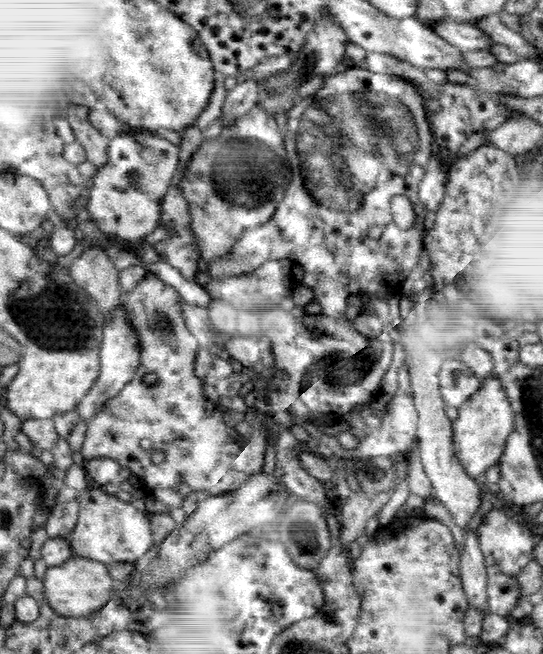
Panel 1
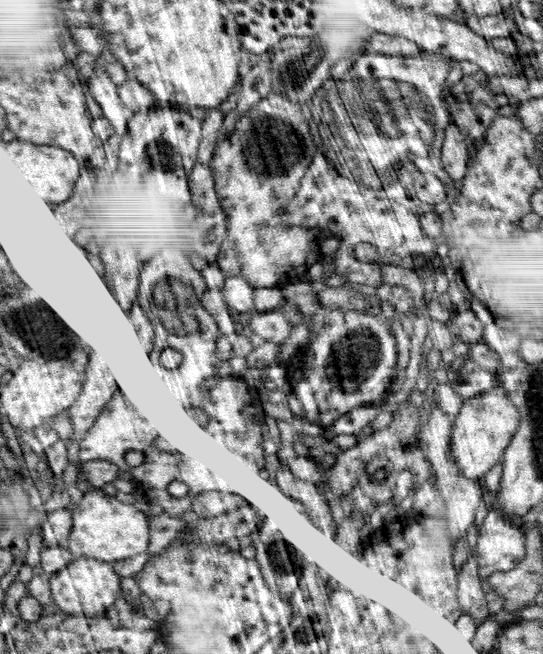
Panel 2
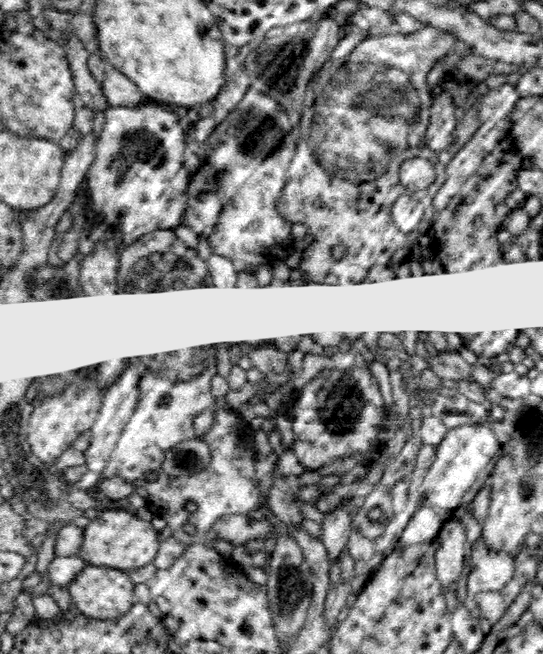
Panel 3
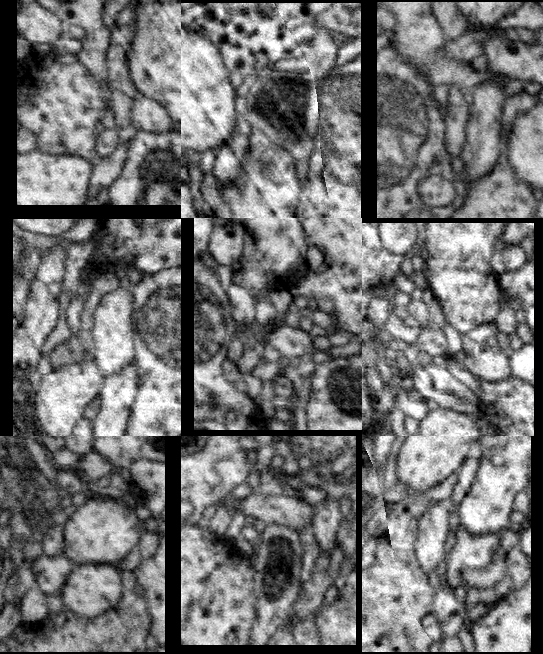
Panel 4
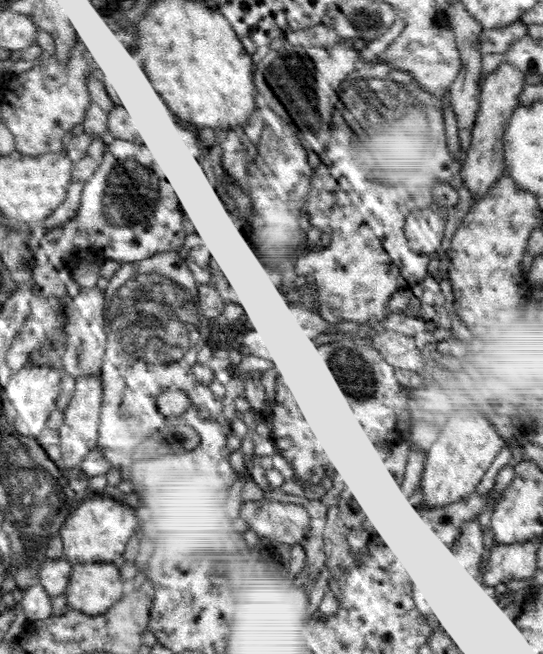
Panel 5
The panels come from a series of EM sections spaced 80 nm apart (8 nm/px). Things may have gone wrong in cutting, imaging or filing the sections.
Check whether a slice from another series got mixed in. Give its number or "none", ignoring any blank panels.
none

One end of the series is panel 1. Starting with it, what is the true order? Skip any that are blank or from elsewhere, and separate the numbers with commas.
1, 2, 3, 4, 5

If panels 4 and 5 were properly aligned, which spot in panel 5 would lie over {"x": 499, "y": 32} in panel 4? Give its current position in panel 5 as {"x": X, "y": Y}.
{"x": 513, "y": 27}

